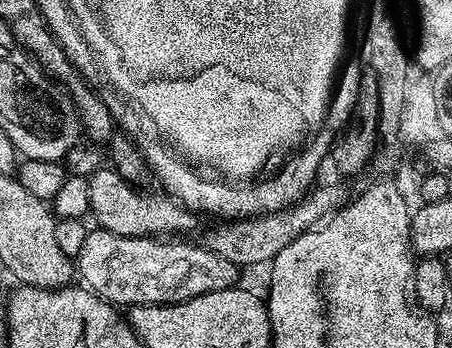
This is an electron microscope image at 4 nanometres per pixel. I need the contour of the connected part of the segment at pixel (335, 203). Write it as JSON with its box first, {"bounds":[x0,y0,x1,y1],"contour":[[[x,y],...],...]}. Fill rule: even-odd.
{"bounds":[199,185,349,267],"contour":[[[339,185],[318,187],[316,186],[304,199],[288,205],[283,210],[221,223],[221,226],[207,230],[199,237],[199,244],[207,251],[215,251],[217,255],[238,267],[268,264],[288,243],[322,224],[348,200],[349,191]]]}

